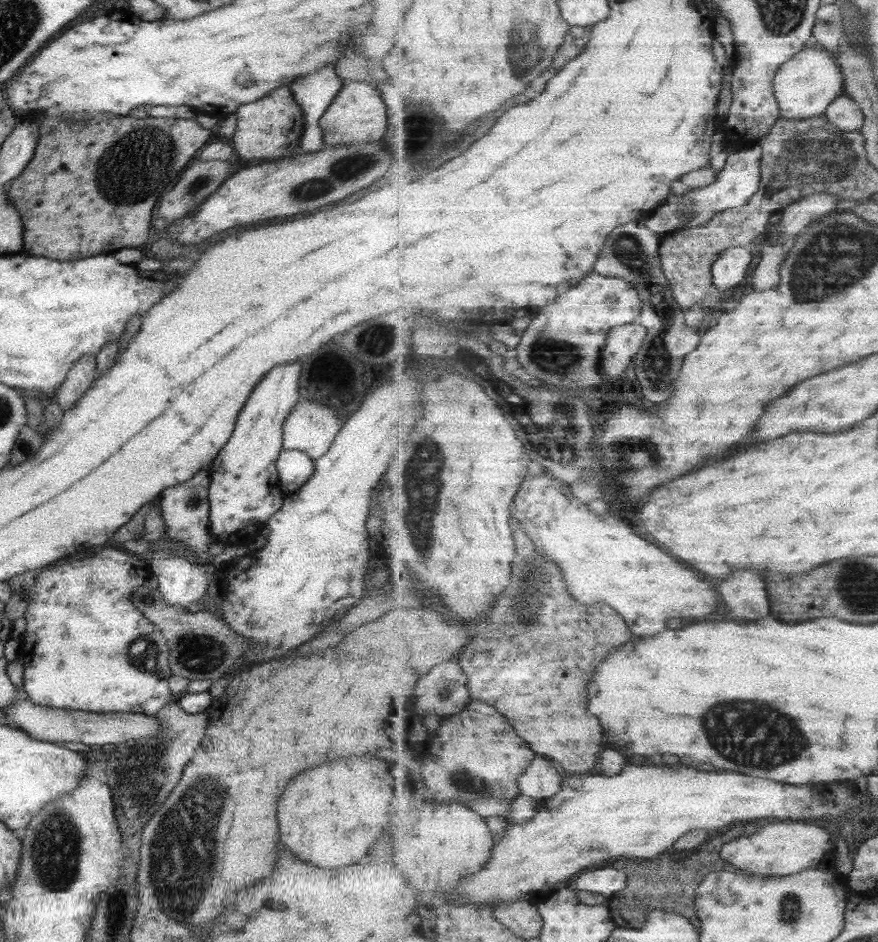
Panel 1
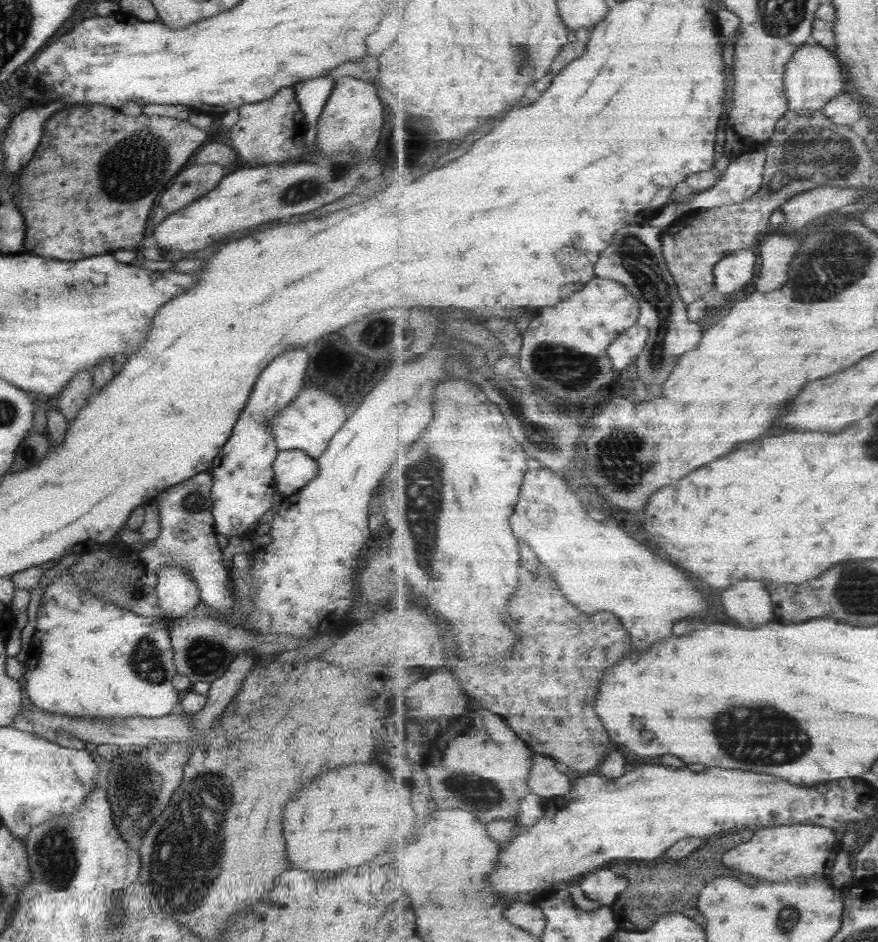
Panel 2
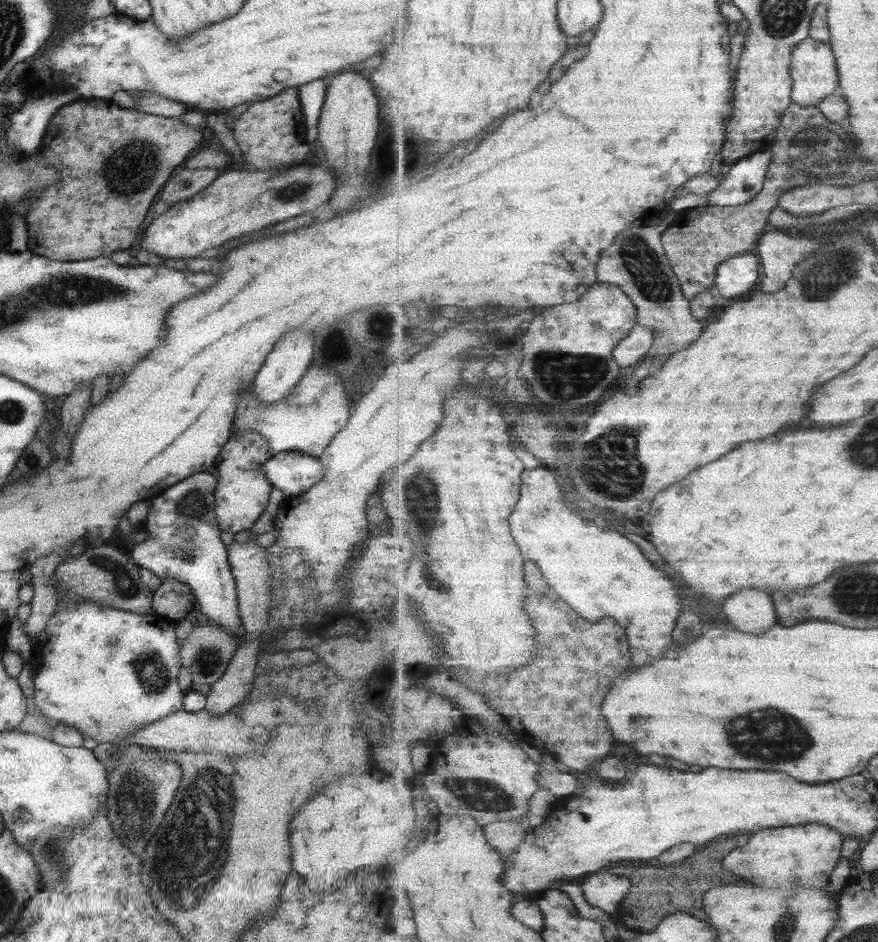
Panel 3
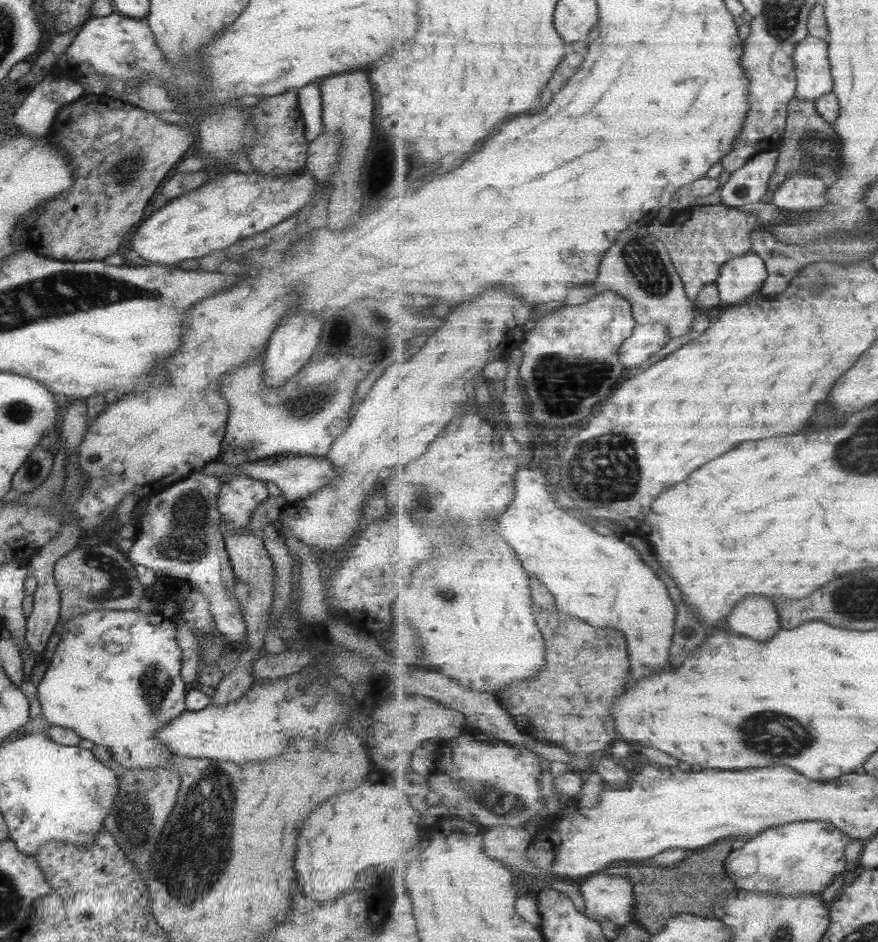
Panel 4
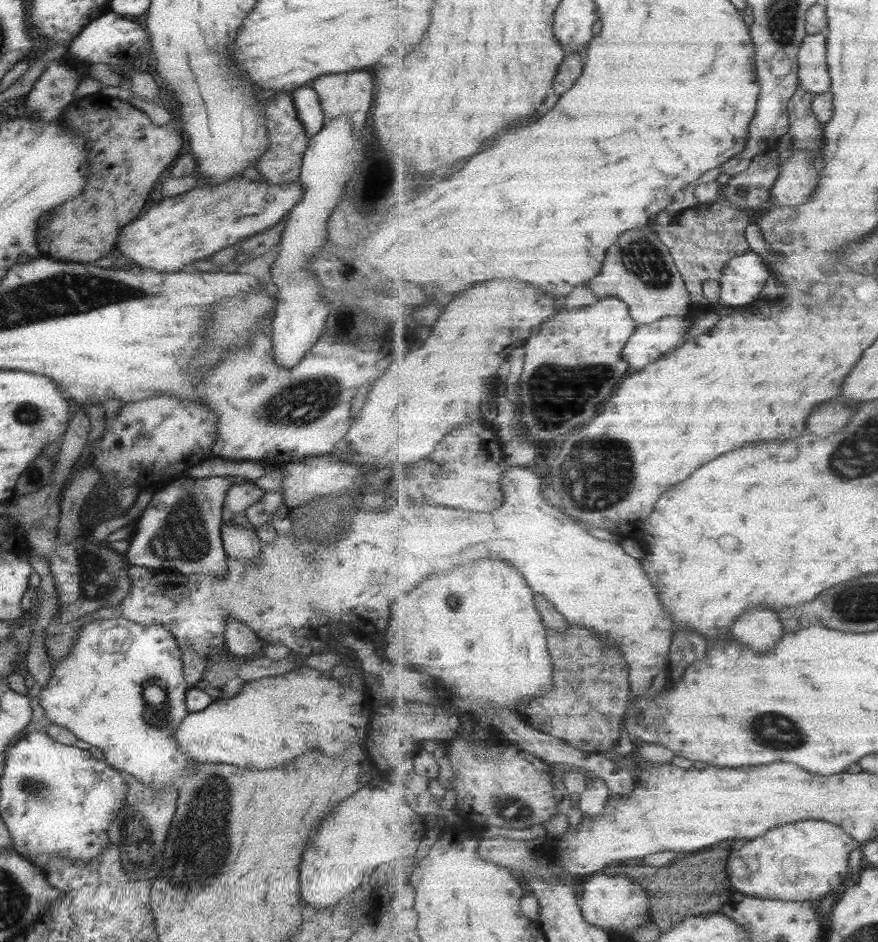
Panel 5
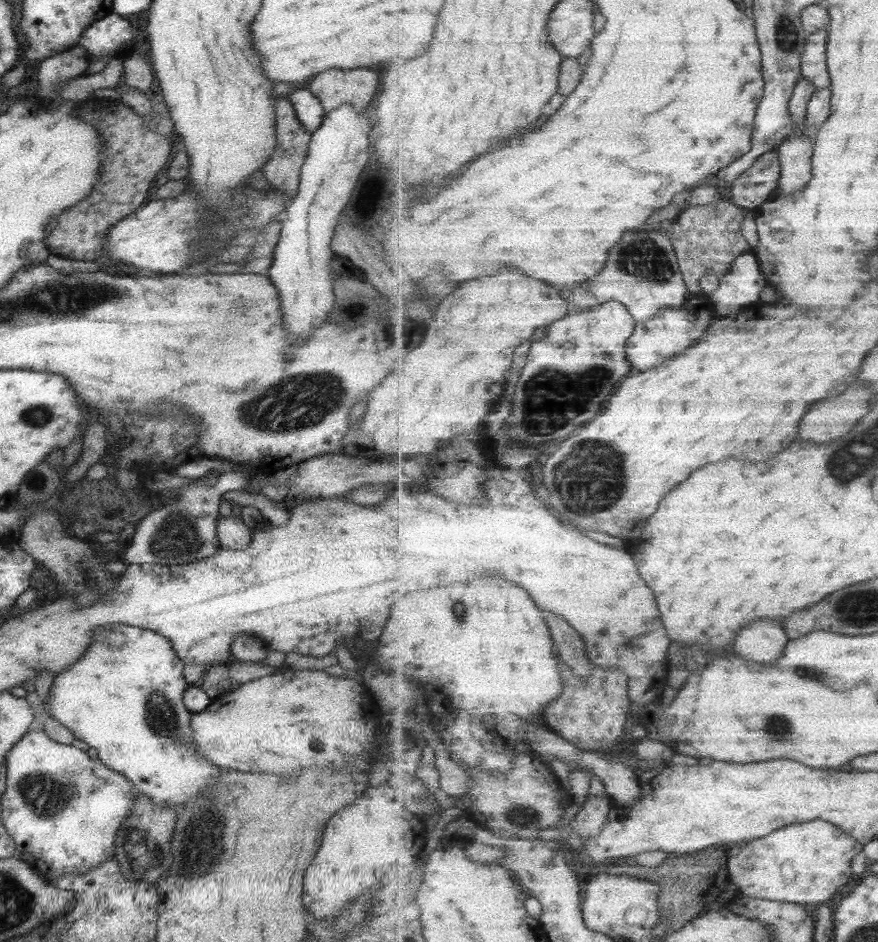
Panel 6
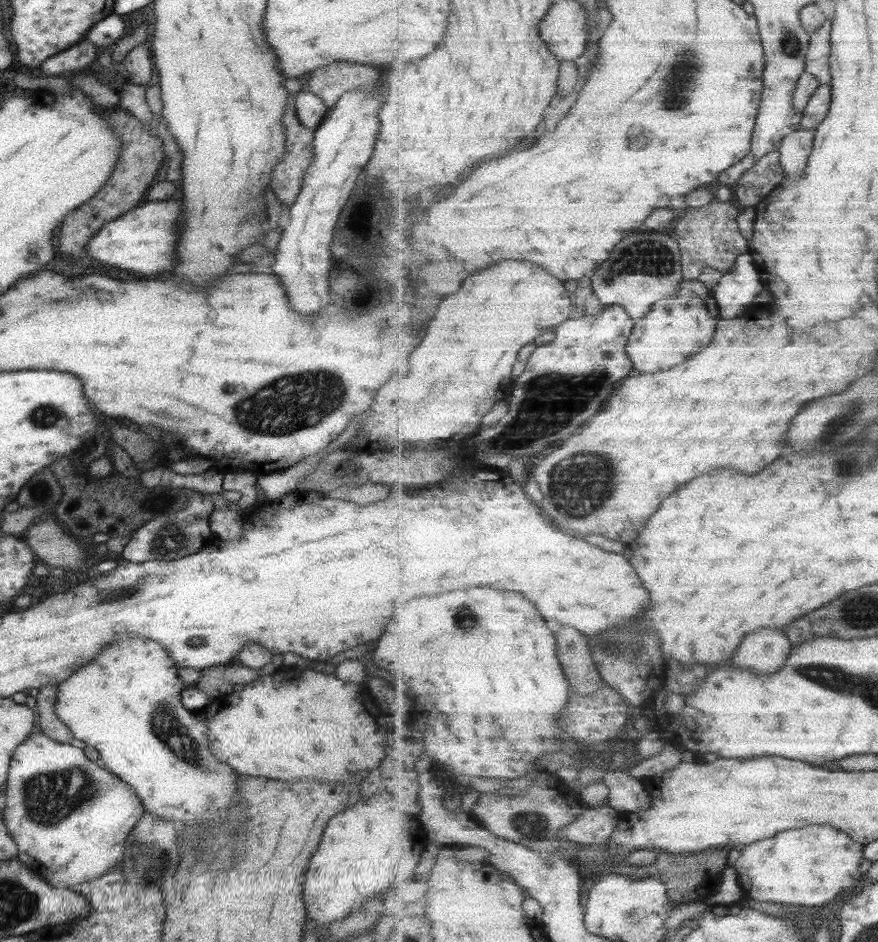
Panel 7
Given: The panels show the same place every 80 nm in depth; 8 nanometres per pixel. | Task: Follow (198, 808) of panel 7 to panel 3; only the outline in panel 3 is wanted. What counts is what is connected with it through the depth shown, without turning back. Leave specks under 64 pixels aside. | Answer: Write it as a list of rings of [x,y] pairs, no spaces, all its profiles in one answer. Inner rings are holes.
[[[56,590],[56,599],[57,610],[53,613],[53,618],[49,618],[49,622],[46,620],[45,632],[43,632],[41,638],[38,638],[35,644],[33,644],[36,652],[36,662],[34,662],[32,668],[34,703],[45,718],[57,720],[57,722],[61,722],[61,724],[71,726],[77,730],[83,738],[92,738],[97,744],[111,743],[117,745],[118,748],[124,746],[131,748],[131,745],[124,744],[123,738],[127,737],[127,735],[131,735],[136,728],[140,728],[140,726],[144,726],[144,724],[149,724],[150,722],[155,722],[164,716],[173,714],[182,709],[182,688],[177,682],[177,677],[182,667],[179,656],[180,646],[176,641],[176,634],[174,633],[175,624],[172,621],[166,621],[164,617],[159,617],[154,613],[143,615],[141,613],[133,614],[129,611],[105,606],[103,606],[103,608],[97,608],[97,606],[91,603],[79,604],[77,608],[69,608],[69,610],[67,610],[67,604],[62,600],[60,590]]]

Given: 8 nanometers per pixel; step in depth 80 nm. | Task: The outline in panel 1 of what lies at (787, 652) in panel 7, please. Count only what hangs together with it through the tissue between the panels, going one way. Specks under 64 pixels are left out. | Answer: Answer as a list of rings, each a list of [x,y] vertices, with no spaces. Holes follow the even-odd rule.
[[[739,570],[719,586],[719,593],[735,620],[749,623],[771,614],[768,586],[761,572]]]

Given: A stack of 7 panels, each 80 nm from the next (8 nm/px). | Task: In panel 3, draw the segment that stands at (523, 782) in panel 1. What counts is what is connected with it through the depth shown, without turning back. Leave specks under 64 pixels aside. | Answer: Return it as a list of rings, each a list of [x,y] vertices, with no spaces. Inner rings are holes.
[[[545,754],[539,765],[540,776],[538,783],[540,788],[549,790],[555,798],[567,798],[574,795],[582,788],[582,782],[577,780],[574,773],[560,772],[555,768],[556,756]]]

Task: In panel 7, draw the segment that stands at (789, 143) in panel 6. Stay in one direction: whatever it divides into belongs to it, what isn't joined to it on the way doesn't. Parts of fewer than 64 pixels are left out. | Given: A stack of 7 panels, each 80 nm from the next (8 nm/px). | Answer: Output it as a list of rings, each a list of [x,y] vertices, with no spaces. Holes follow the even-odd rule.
[[[801,128],[784,138],[779,151],[787,179],[799,180],[805,176],[805,169],[814,149],[814,139],[814,131]]]

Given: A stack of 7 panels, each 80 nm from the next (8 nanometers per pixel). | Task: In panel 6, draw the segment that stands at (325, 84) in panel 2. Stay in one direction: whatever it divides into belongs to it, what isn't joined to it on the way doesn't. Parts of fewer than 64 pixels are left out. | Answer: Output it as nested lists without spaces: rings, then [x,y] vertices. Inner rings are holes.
[[[297,89],[288,96],[301,126],[312,133],[321,124],[325,111],[321,103],[307,89]]]

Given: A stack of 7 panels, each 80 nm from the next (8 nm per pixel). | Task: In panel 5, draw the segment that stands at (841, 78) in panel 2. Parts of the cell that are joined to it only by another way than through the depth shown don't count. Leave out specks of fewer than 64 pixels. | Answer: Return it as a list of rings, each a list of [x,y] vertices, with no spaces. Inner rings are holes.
[[[808,34],[799,48],[798,60],[801,87],[814,95],[831,90],[828,41],[824,34]]]

